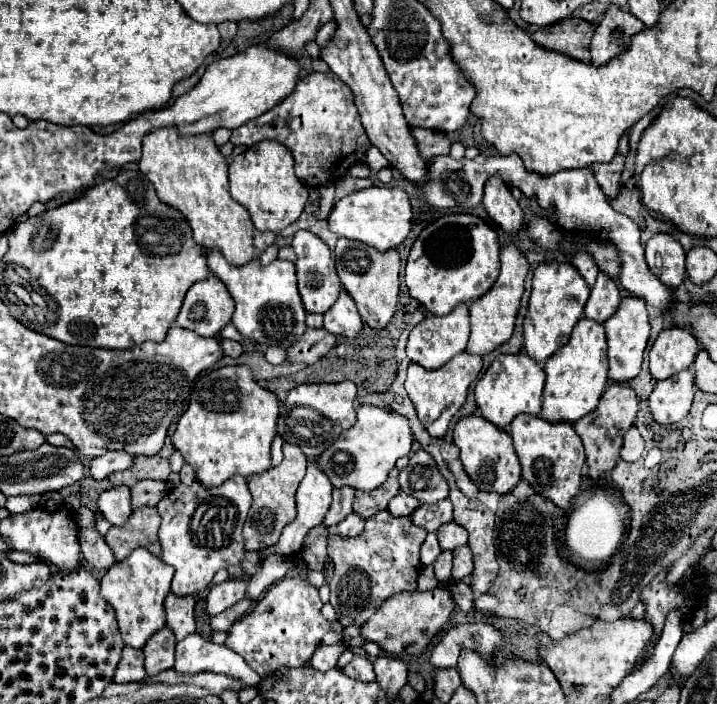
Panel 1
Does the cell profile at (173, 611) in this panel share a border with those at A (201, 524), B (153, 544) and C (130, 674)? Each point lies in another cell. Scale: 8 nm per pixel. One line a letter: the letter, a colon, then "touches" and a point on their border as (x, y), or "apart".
A: touches (182, 595)
B: apart
C: apart

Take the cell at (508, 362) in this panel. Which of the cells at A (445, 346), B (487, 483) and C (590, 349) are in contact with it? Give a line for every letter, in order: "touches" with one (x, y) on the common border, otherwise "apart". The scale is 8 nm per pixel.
A: apart
B: touches (490, 421)
C: touches (543, 388)

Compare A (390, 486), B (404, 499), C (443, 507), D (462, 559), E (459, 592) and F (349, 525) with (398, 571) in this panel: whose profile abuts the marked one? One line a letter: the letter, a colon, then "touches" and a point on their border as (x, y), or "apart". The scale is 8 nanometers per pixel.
A: touches (376, 513)
B: touches (397, 515)
C: touches (418, 525)
D: apart
E: apart
F: touches (349, 537)

